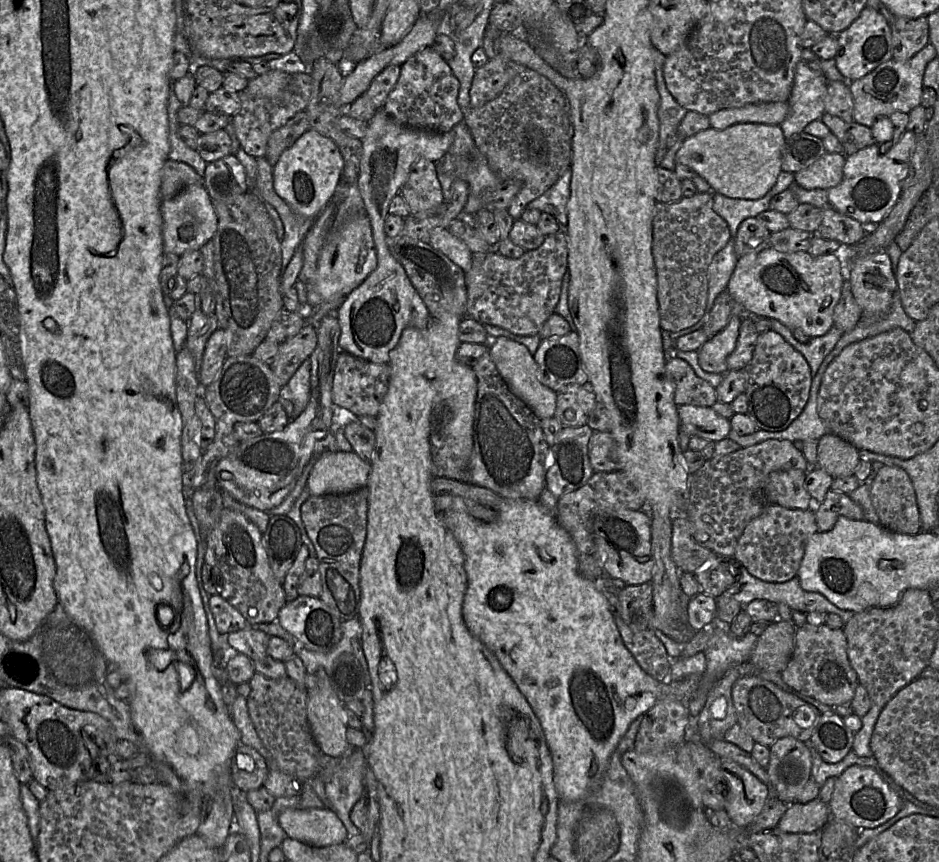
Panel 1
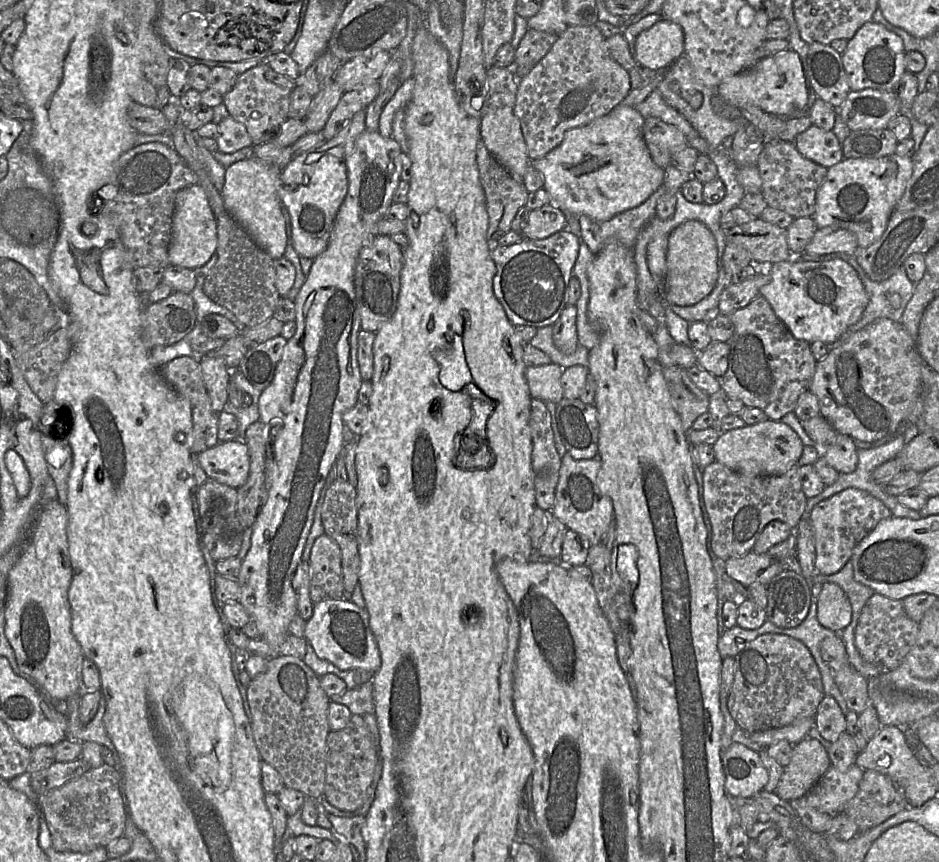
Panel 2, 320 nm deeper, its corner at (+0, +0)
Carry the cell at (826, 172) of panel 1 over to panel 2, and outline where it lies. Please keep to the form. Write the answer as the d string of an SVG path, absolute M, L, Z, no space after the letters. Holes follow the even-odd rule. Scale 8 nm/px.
M812 124L795 138L795 146L807 159L830 168L844 159L842 144L835 134Z

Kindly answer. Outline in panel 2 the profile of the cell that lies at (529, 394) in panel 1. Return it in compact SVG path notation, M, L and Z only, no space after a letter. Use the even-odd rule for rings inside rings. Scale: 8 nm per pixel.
M554 363L527 367L525 378L531 397L543 402L559 403L564 397L560 384L562 373L563 369Z

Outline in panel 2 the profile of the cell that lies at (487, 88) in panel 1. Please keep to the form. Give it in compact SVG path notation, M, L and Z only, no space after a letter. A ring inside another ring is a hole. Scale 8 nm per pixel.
M528 29L518 47L515 49L514 61L511 66L516 78L524 77L538 64L552 48L558 36L544 31Z

